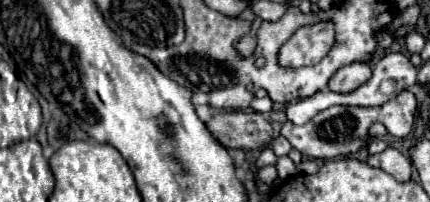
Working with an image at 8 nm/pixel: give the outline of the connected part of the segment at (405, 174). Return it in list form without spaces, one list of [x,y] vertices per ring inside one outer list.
[[[388,147],[386,151],[378,153],[378,155],[370,155],[368,157],[368,163],[372,167],[380,167],[384,169],[386,173],[390,173],[396,181],[410,181],[410,175],[412,175],[412,165],[410,165],[410,159],[404,157],[398,149],[394,147]]]

